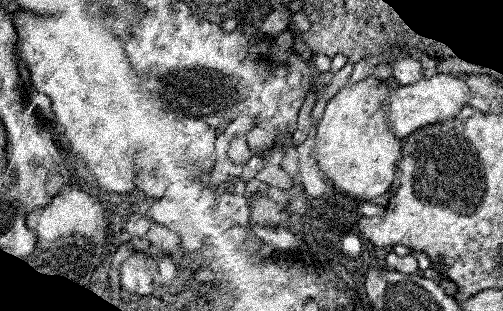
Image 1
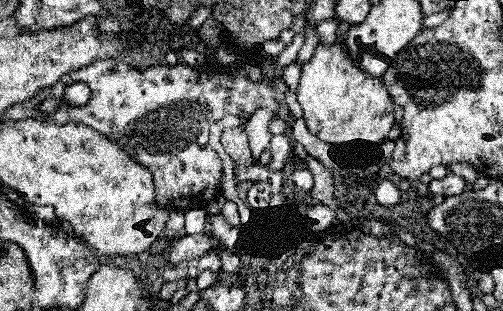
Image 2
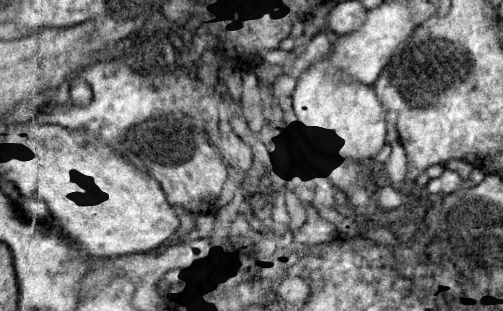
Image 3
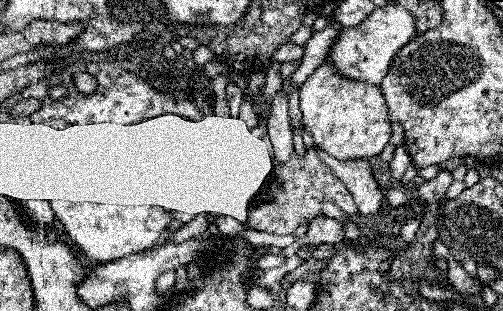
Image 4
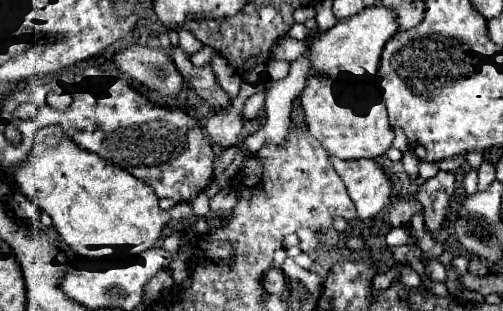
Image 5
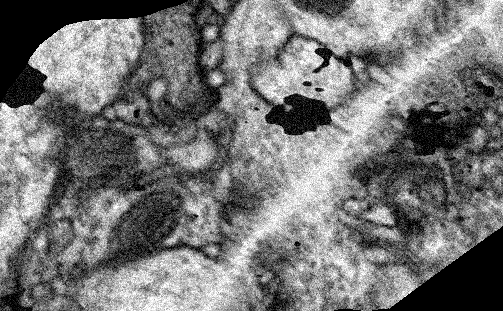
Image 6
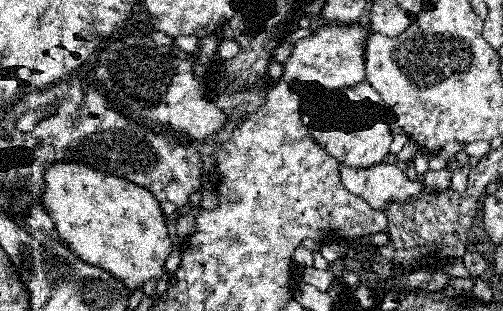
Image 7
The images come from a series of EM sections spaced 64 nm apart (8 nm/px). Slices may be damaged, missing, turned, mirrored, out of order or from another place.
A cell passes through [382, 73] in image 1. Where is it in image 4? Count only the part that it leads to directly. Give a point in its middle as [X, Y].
[318, 49]

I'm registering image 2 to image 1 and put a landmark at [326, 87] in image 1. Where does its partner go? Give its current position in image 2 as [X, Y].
[288, 66]

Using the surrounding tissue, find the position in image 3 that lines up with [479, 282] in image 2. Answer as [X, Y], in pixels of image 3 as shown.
[471, 287]

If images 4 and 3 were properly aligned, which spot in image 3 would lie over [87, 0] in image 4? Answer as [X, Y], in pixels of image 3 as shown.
[86, 1]

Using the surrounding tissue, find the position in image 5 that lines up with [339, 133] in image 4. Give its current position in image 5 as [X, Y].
[342, 130]

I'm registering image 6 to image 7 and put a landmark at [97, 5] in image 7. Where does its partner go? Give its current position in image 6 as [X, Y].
[26, 136]

